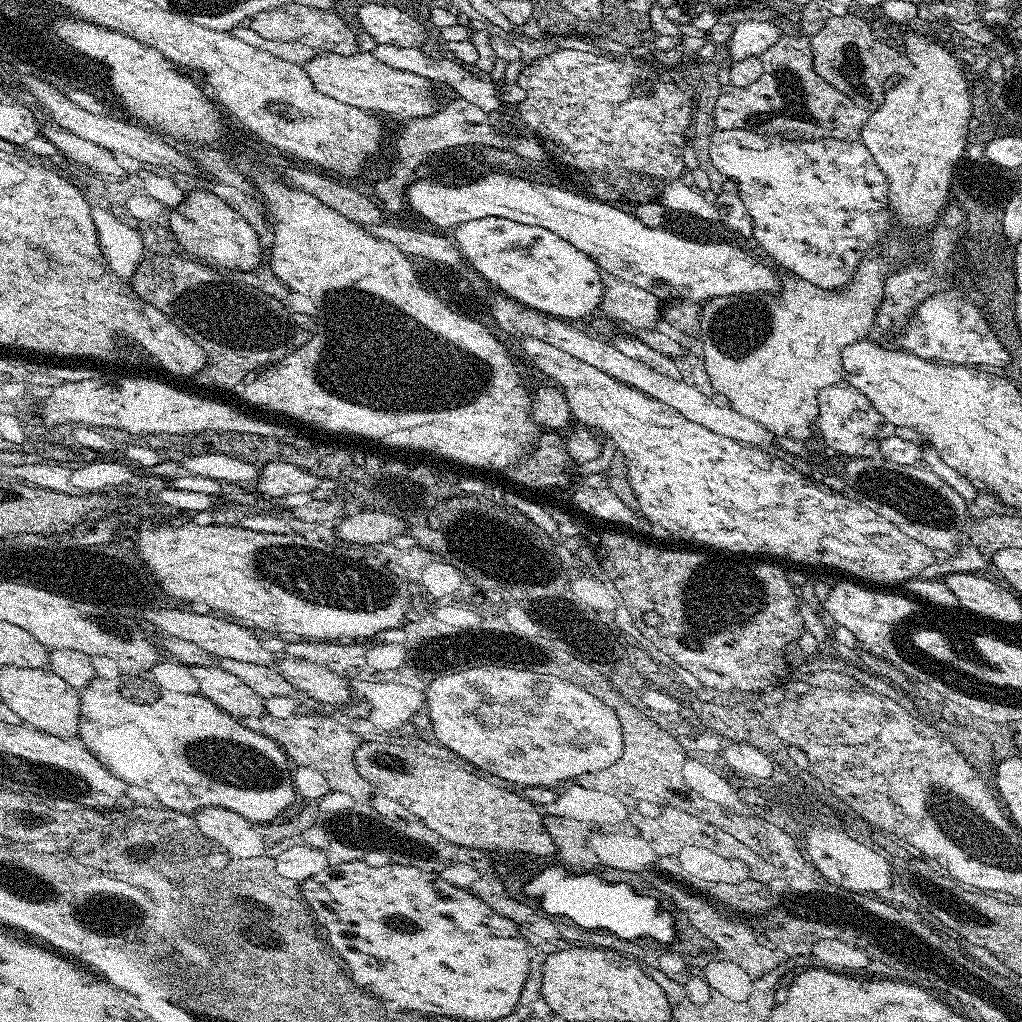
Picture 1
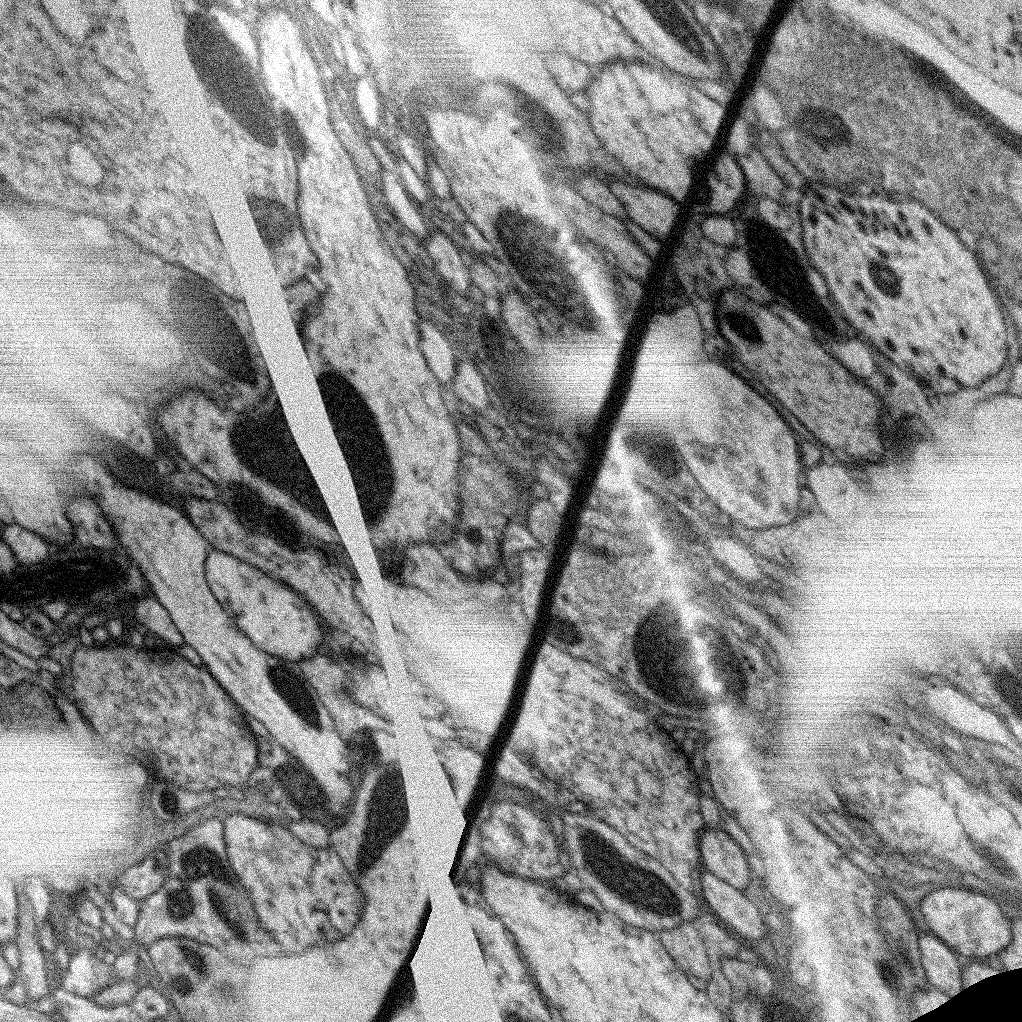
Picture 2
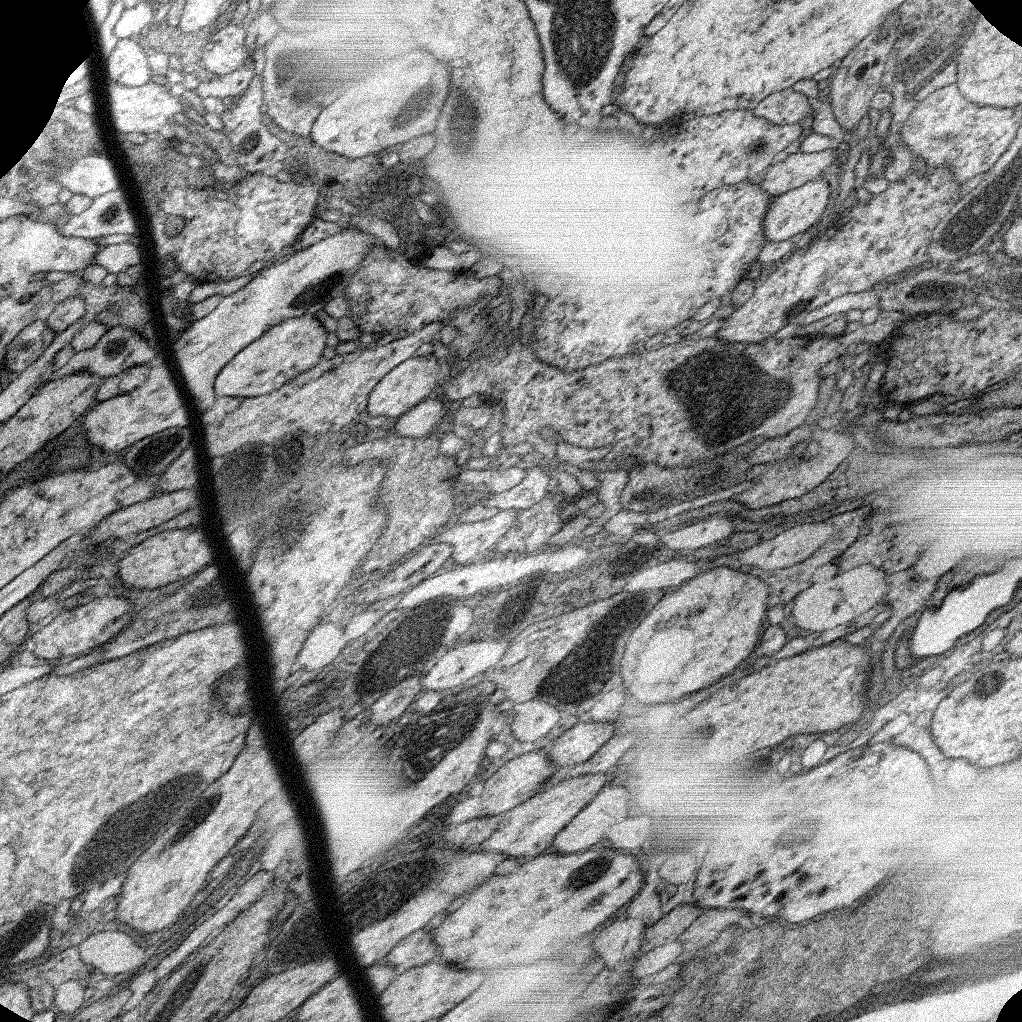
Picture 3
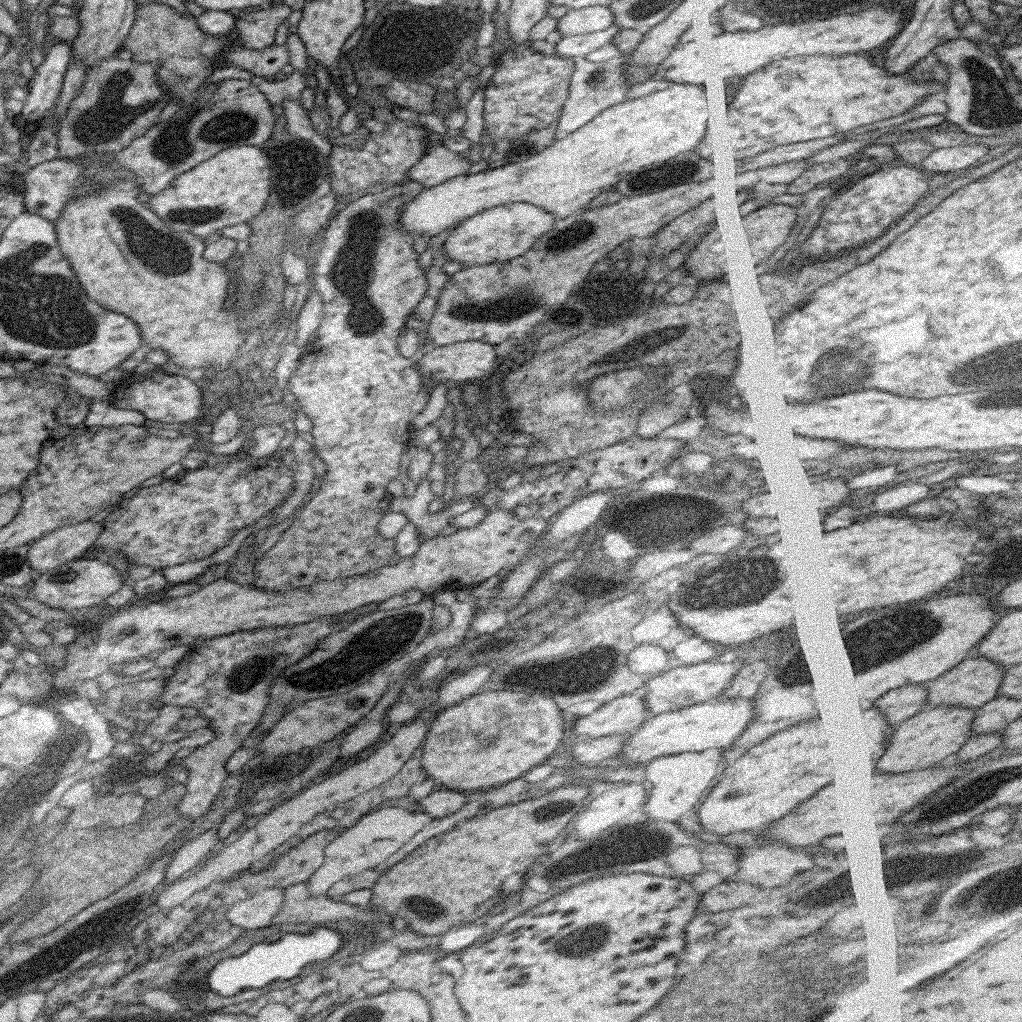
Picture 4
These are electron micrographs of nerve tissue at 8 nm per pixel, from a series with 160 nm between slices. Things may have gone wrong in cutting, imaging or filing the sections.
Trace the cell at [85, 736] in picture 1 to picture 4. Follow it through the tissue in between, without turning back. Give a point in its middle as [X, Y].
[761, 786]

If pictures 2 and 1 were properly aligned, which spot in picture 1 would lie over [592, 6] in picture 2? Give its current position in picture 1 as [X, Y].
[40, 724]

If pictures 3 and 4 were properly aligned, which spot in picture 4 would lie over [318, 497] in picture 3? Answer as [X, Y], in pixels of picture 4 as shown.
[578, 360]

